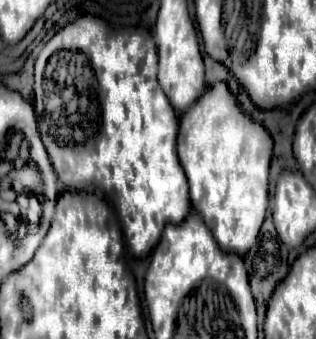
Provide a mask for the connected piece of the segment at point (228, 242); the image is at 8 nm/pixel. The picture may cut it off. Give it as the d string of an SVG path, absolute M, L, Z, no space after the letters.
M226 82L208 86L180 118L178 158L188 176L190 200L224 252L244 256L258 238L268 208L272 148L272 134L244 114Z

